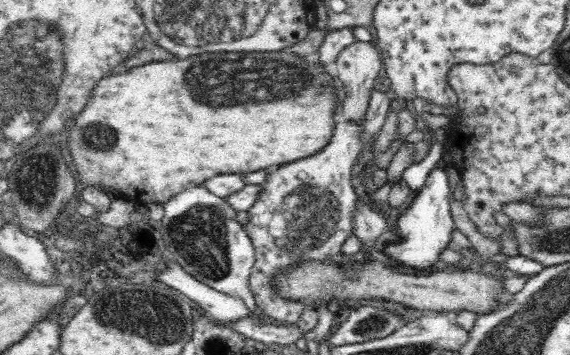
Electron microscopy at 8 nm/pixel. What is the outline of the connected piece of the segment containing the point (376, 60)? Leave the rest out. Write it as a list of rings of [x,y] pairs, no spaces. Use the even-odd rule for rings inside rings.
[[[355,43],[343,48],[333,63],[345,89],[342,113],[337,119],[359,119],[366,110],[370,93],[382,66],[382,57],[375,45]]]

